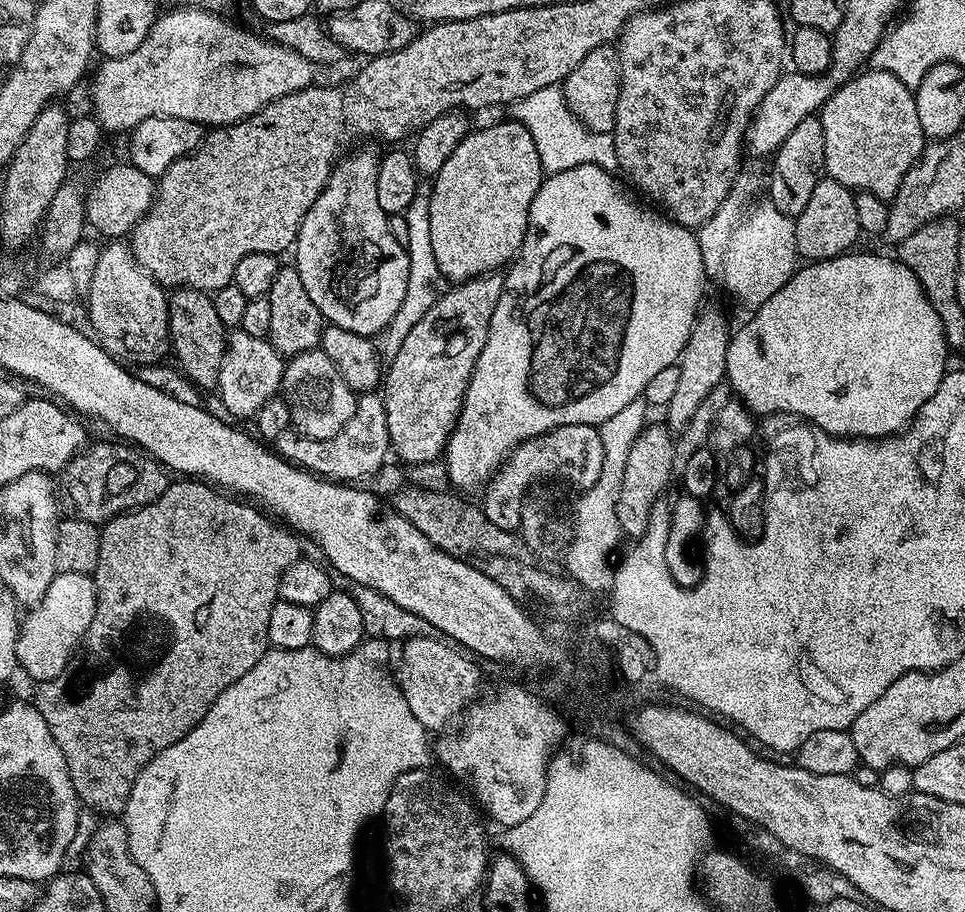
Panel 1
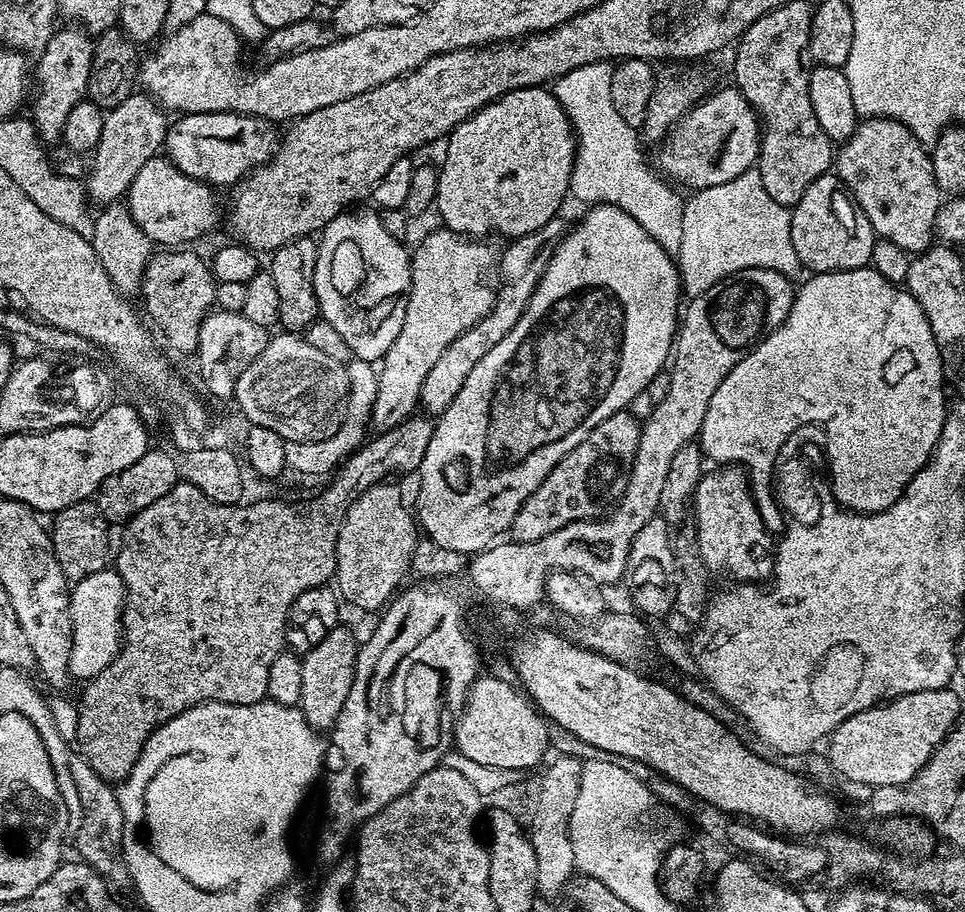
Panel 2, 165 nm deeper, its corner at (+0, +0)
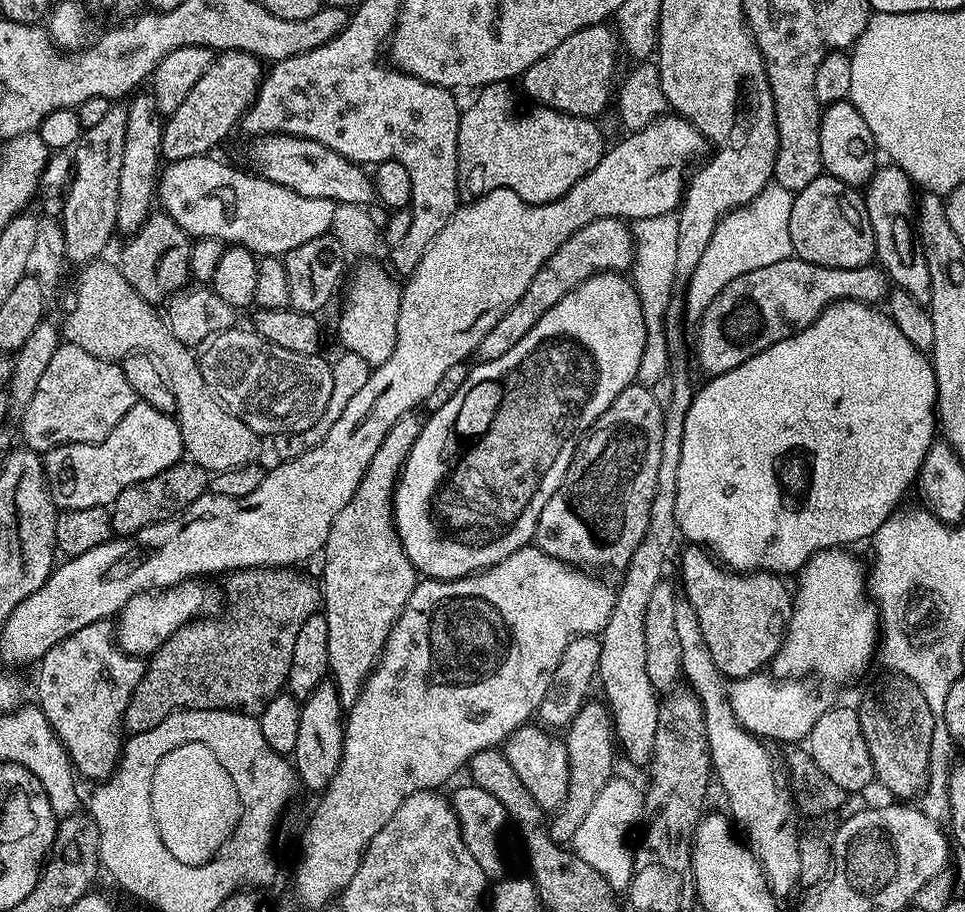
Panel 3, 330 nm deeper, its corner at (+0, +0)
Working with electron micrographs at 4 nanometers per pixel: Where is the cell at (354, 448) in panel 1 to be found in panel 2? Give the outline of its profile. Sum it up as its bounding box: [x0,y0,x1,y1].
[284,358,378,476]

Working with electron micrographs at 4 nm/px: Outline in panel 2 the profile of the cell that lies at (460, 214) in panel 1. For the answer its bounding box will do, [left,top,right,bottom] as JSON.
[434,87,576,238]

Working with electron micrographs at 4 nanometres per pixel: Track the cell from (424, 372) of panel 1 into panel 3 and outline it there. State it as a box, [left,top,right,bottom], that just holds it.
[478,216,632,361]

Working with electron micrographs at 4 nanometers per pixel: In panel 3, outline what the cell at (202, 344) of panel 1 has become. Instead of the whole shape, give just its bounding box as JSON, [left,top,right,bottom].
[118,210,192,306]

